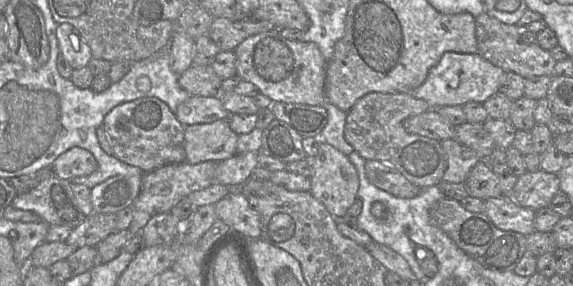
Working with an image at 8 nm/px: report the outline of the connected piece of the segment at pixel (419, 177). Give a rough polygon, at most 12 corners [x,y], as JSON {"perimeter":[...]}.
{"perimeter":[[368,93],[345,140],[420,188],[447,168],[441,141],[408,133],[430,109],[410,93]]}

